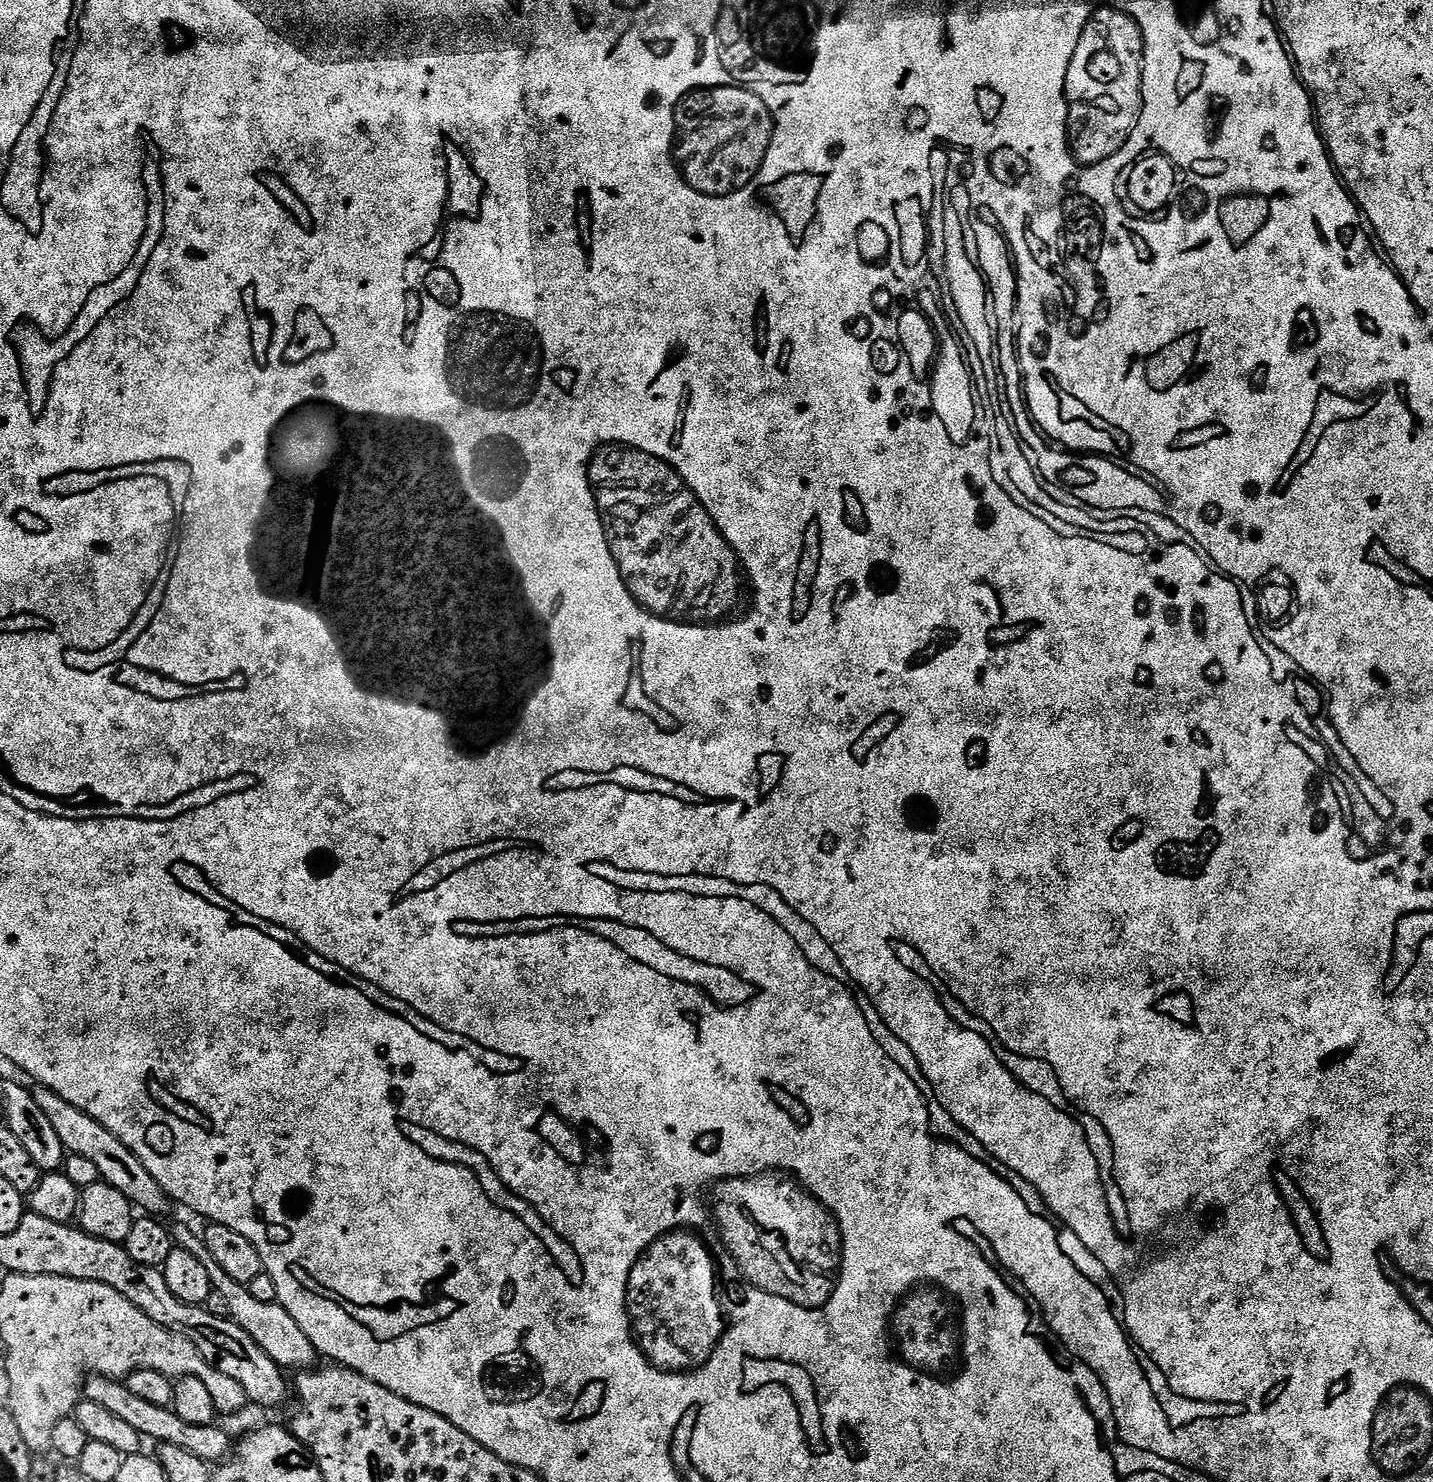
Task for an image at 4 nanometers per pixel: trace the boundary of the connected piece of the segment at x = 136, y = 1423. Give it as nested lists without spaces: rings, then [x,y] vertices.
[[[93,1374],[84,1381],[82,1396],[83,1399],[90,1402],[98,1402],[98,1406],[110,1410],[110,1414],[115,1414],[117,1418],[123,1418],[133,1430],[138,1430],[138,1434],[142,1438],[148,1439],[149,1436],[150,1439],[156,1440],[157,1445],[169,1444],[170,1446],[180,1446],[182,1450],[190,1450],[190,1454],[194,1454],[194,1458],[206,1461],[209,1466],[227,1461],[233,1455],[233,1437],[228,1436],[226,1430],[220,1428],[219,1423],[190,1426],[190,1422],[178,1418],[178,1414],[171,1408],[153,1406],[150,1402],[142,1402],[142,1398],[130,1394],[127,1383],[111,1380],[109,1376]]]

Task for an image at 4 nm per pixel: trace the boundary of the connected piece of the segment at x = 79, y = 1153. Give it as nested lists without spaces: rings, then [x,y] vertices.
[[[33,1087],[32,1097],[53,1124],[58,1138],[62,1138],[65,1153],[94,1162],[94,1166],[98,1166],[101,1181],[114,1186],[114,1190],[119,1190],[121,1194],[126,1194],[133,1209],[153,1218],[167,1217],[167,1212],[174,1208],[174,1202],[166,1194],[166,1190],[162,1190],[162,1186],[158,1186],[158,1182],[154,1182],[154,1178],[146,1170],[146,1166],[142,1166],[142,1162],[138,1162],[135,1154],[126,1146],[122,1146],[122,1142],[118,1138],[114,1138],[114,1134],[110,1134],[110,1130],[106,1130],[106,1126],[94,1122],[90,1118],[90,1114],[70,1106],[70,1102],[66,1102],[66,1098],[58,1098],[58,1094],[54,1094],[54,1090],[49,1088]]]

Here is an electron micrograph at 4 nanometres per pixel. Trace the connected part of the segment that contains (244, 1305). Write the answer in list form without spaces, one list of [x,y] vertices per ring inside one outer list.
[[[180,1224],[174,1228],[174,1240],[179,1247],[184,1248],[190,1254],[200,1257],[202,1266],[206,1266],[206,1274],[210,1274],[210,1282],[215,1292],[222,1294],[222,1298],[226,1298],[226,1302],[230,1306],[230,1318],[238,1326],[242,1326],[242,1330],[246,1330],[246,1334],[250,1334],[250,1338],[254,1338],[254,1342],[258,1342],[258,1346],[262,1346],[262,1350],[266,1350],[266,1354],[270,1354],[270,1358],[279,1364],[285,1370],[308,1370],[313,1367],[312,1364],[318,1360],[318,1353],[314,1345],[310,1342],[310,1338],[306,1338],[306,1334],[302,1334],[298,1322],[294,1322],[294,1318],[290,1318],[290,1314],[277,1302],[257,1302],[254,1294],[250,1294],[245,1285],[234,1282],[234,1278],[230,1278],[226,1274],[226,1270],[222,1270],[222,1266],[218,1266],[218,1262],[214,1262],[214,1258],[207,1256],[208,1251],[204,1245],[204,1237],[199,1231],[191,1232],[186,1225]]]

